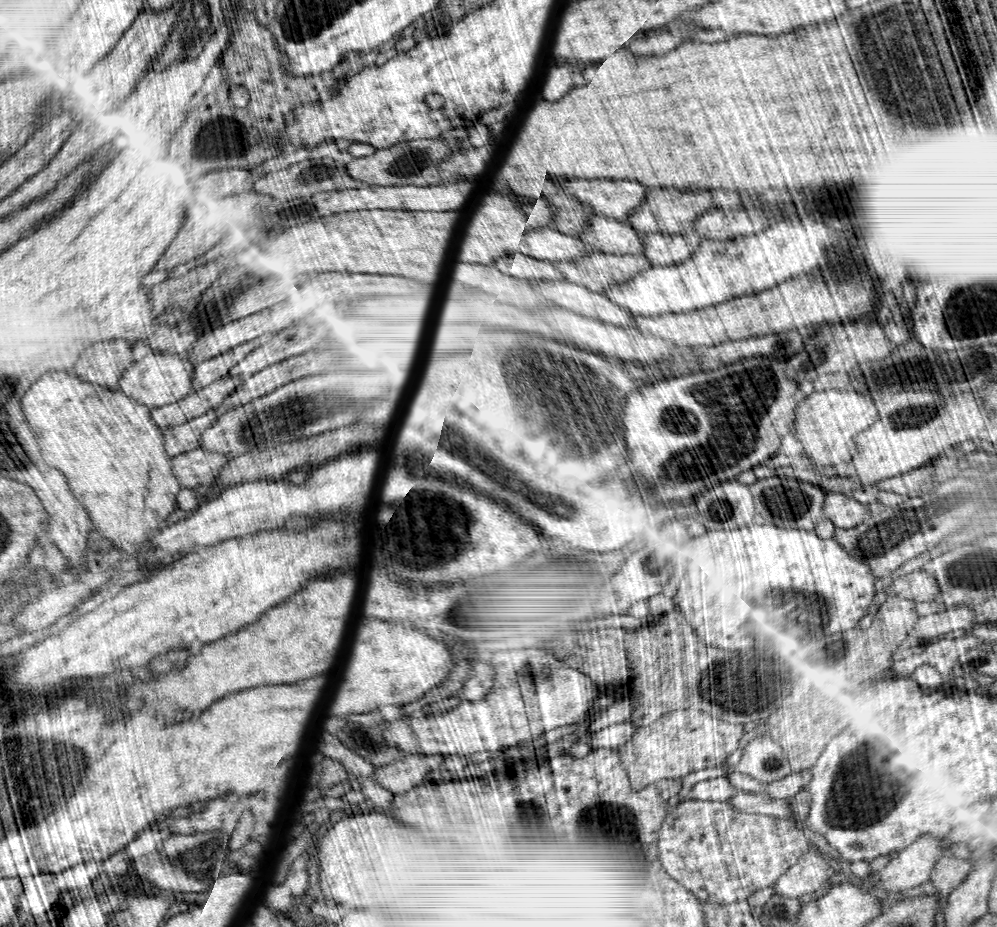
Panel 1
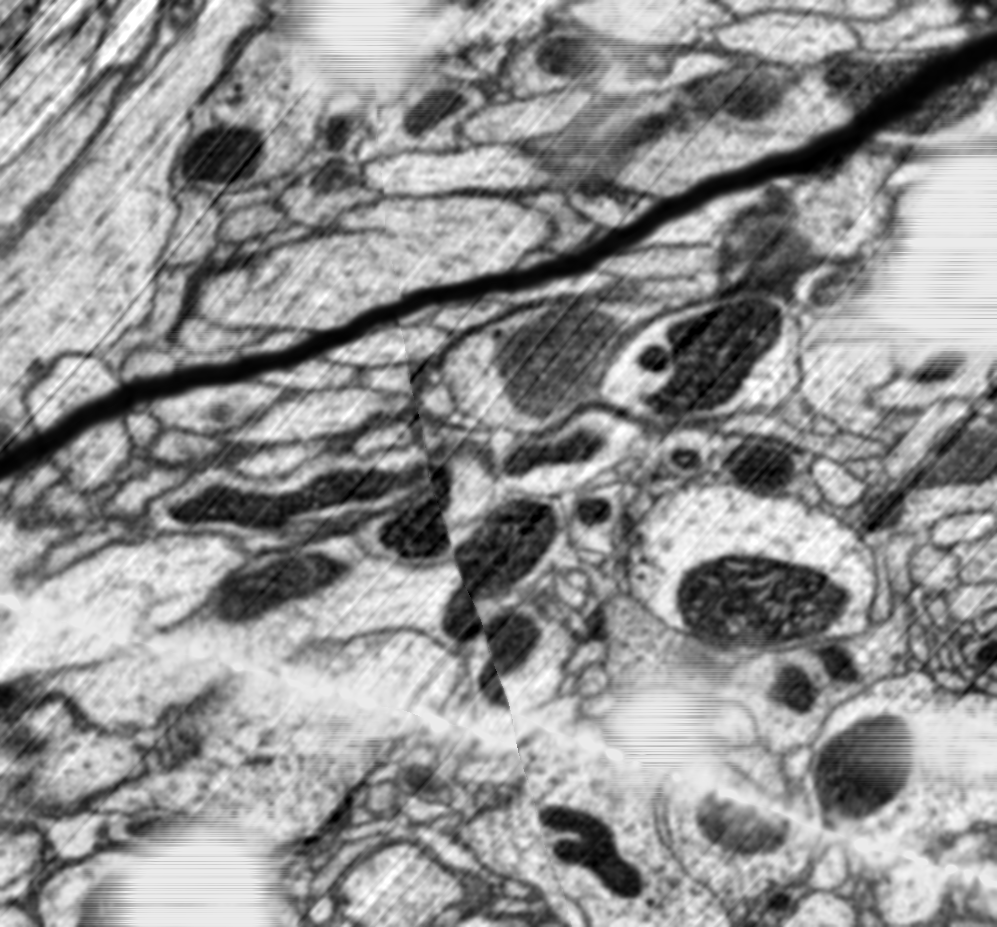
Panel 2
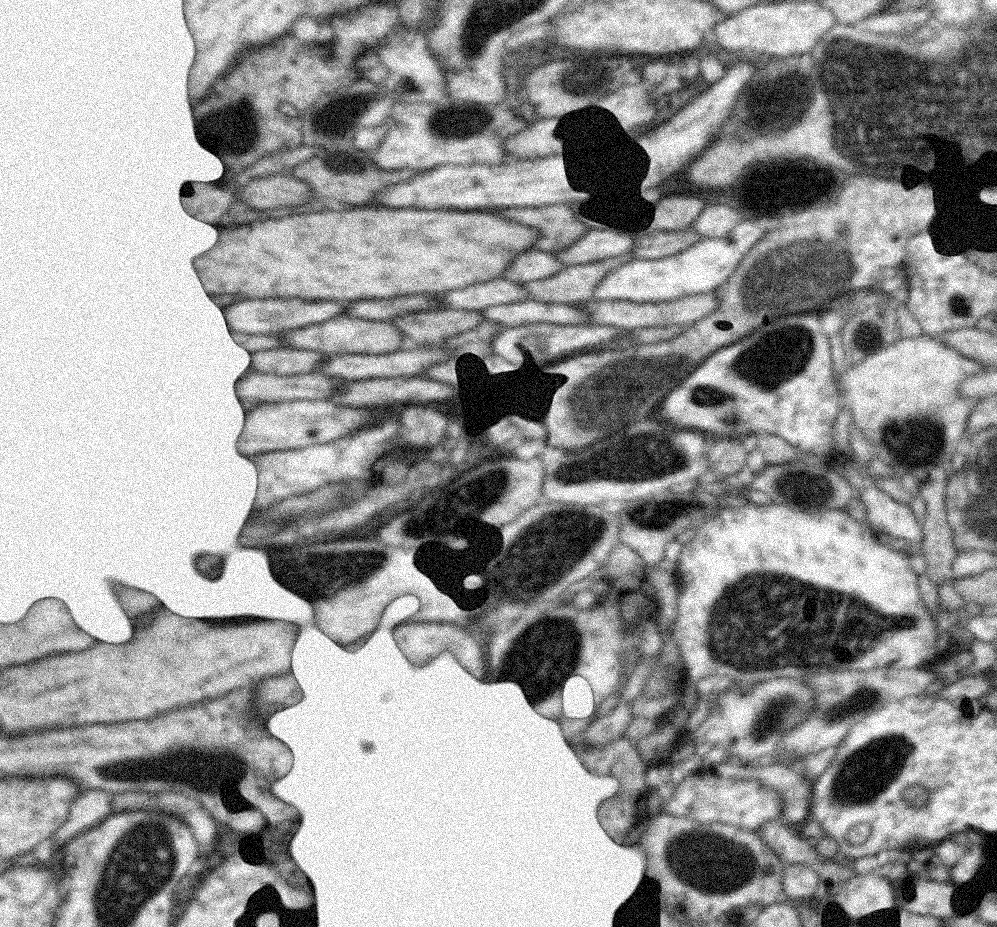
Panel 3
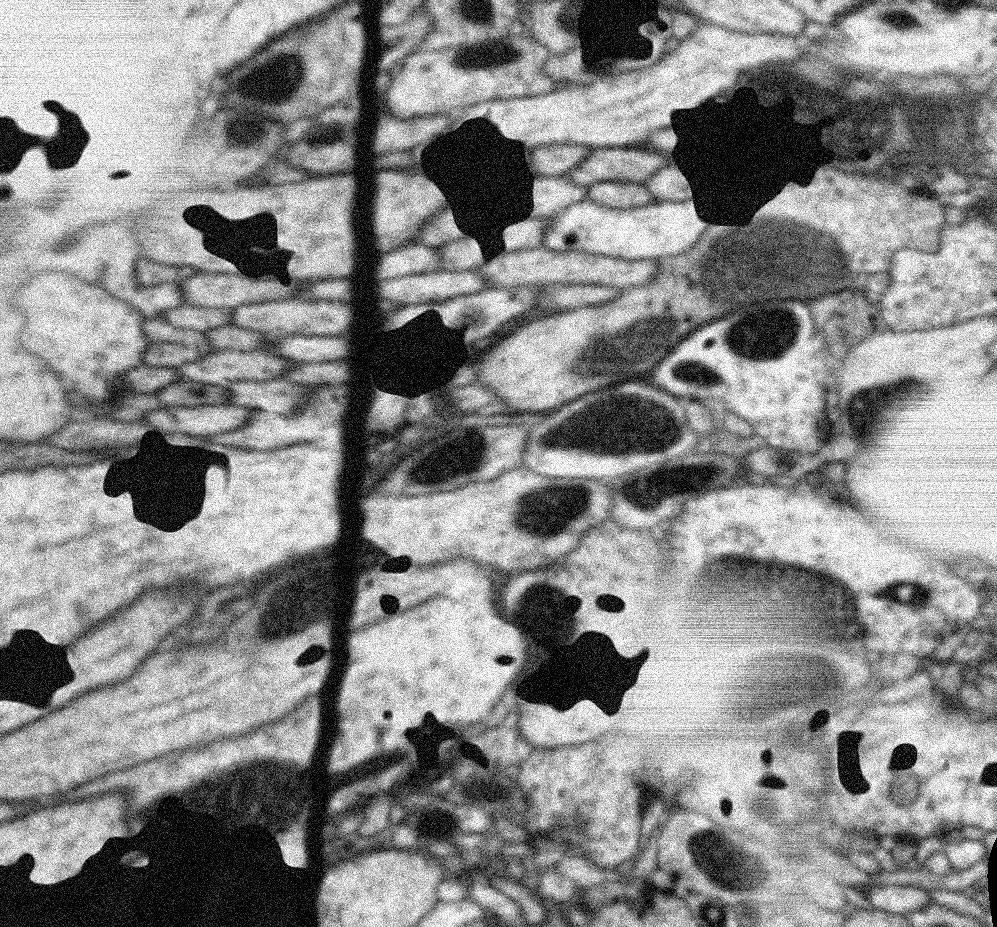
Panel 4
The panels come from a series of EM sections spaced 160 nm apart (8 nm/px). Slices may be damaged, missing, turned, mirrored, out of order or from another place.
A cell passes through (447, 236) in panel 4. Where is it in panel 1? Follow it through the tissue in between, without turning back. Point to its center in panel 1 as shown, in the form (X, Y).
(542, 246)

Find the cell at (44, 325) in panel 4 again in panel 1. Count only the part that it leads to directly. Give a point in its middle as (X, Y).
(97, 439)

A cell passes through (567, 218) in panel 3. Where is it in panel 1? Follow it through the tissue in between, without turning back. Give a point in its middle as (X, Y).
(573, 213)

